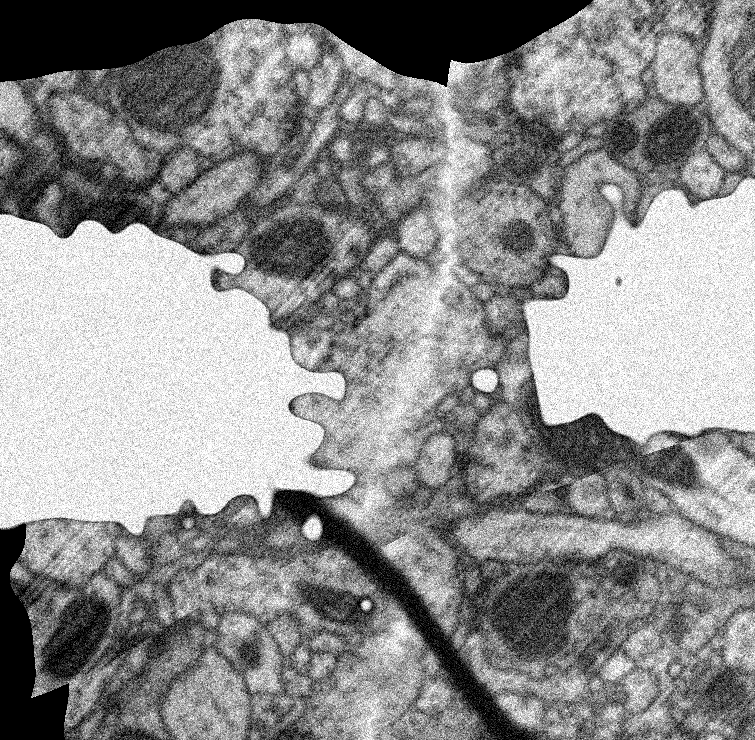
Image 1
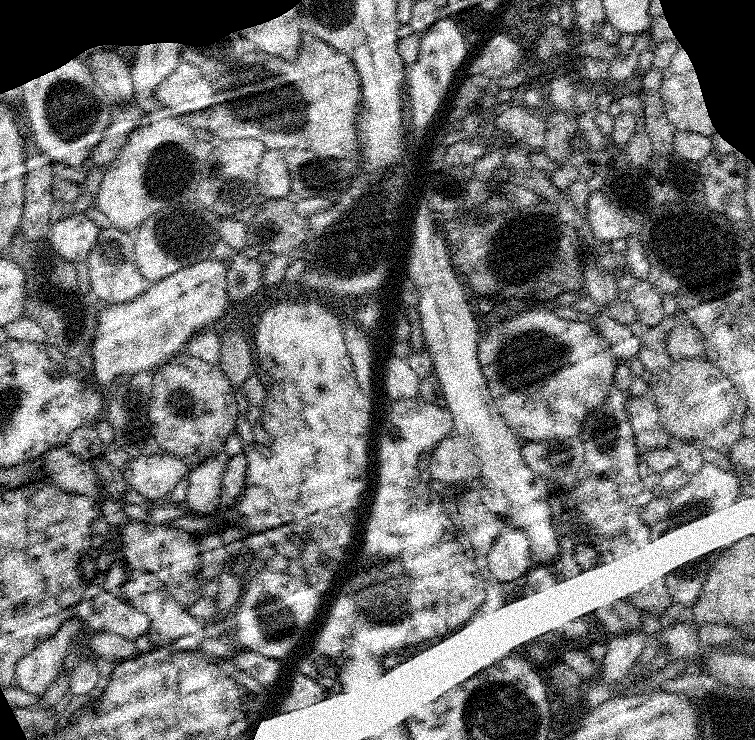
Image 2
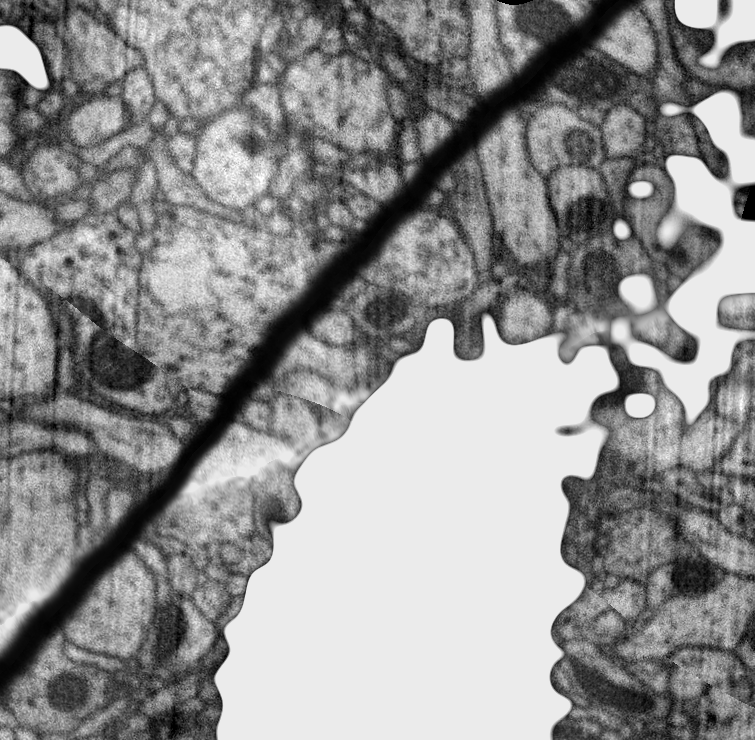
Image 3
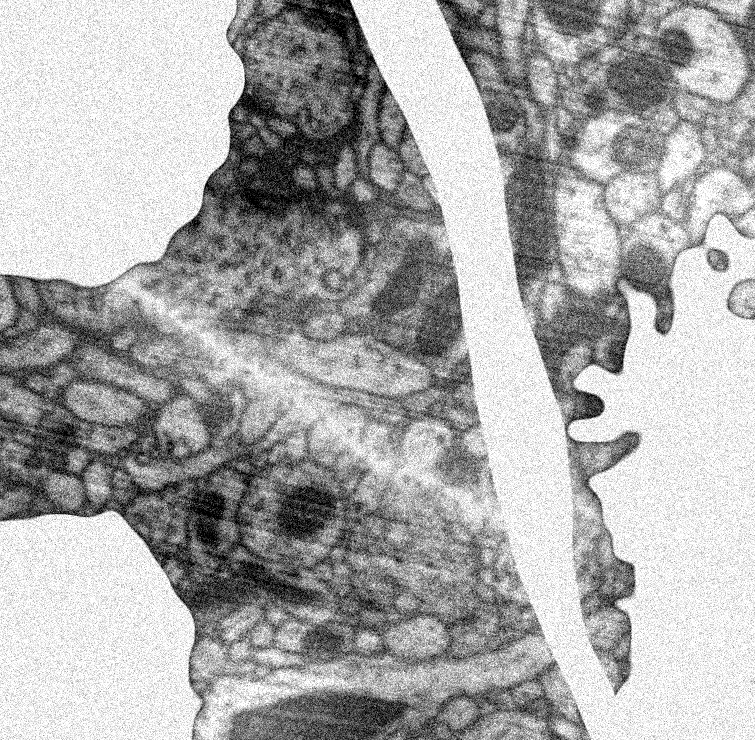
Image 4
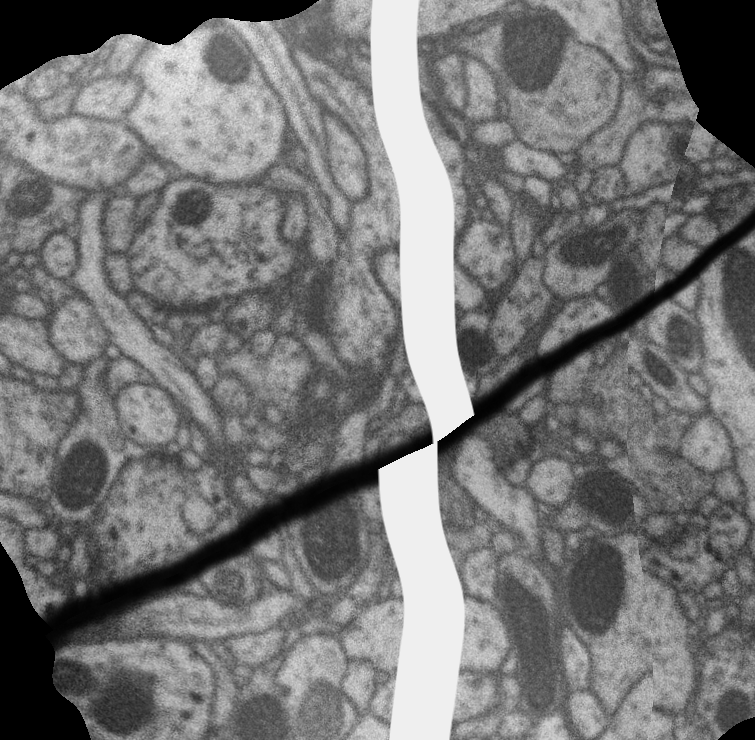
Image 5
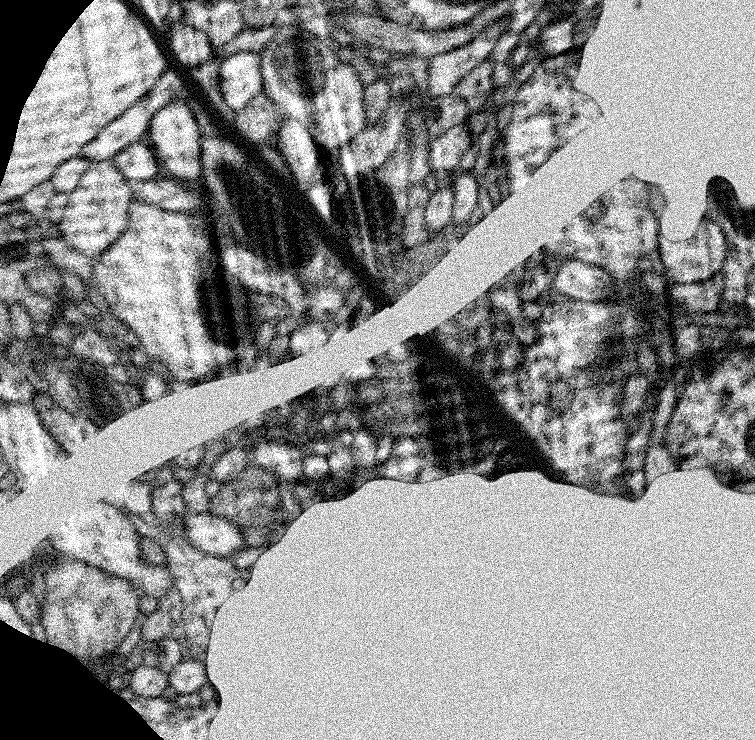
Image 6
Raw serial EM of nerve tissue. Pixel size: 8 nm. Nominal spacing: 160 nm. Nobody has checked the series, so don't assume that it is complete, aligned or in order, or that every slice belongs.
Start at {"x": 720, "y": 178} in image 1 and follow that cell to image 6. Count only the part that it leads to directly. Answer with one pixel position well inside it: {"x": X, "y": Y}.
{"x": 238, "y": 76}

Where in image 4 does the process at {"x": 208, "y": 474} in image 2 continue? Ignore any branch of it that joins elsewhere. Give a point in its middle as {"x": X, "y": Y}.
{"x": 386, "y": 169}

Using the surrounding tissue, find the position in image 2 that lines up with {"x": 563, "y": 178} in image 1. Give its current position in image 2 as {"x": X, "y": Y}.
{"x": 120, "y": 373}

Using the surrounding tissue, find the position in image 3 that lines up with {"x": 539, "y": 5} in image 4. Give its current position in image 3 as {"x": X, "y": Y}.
{"x": 512, "y": 58}

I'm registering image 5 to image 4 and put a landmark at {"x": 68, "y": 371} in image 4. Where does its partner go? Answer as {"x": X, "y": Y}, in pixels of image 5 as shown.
{"x": 332, "y": 164}

